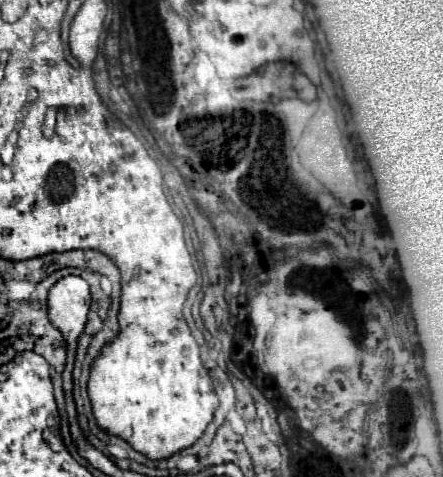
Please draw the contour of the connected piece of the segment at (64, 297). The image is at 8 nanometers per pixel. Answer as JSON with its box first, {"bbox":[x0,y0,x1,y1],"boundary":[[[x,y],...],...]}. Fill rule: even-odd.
{"bbox":[47,276,91,386],"boundary":[[[65,276],[49,290],[47,298],[49,320],[67,340],[67,362],[63,370],[65,386],[71,386],[71,370],[75,362],[77,338],[85,330],[89,302],[91,302],[89,284],[79,276]]]}

